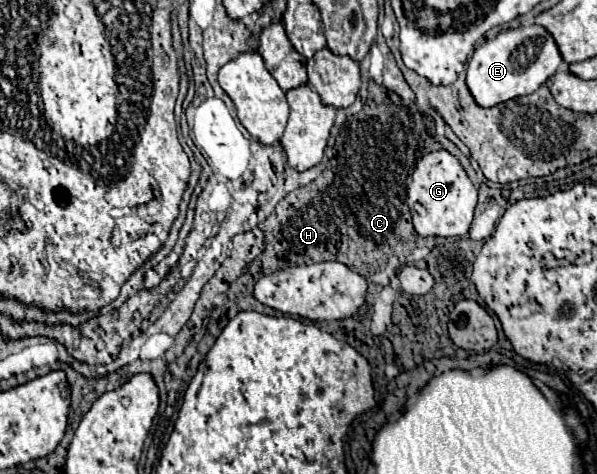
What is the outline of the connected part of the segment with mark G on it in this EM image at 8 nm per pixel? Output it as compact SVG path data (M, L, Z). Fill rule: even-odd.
M436 150L418 160L408 188L408 206L414 228L420 236L466 236L476 208L478 190L466 176L456 156L446 150Z

